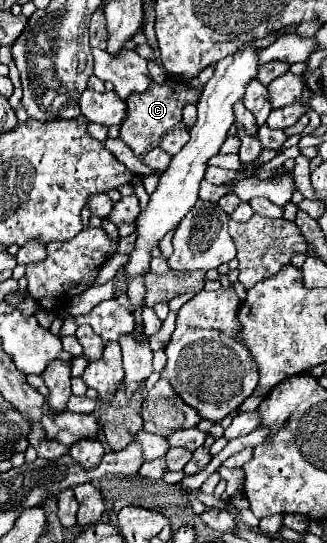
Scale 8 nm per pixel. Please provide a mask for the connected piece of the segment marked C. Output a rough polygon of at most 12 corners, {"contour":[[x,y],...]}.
{"contour":[[166,74],[126,100],[120,138],[136,156],[180,124],[202,92]]}

